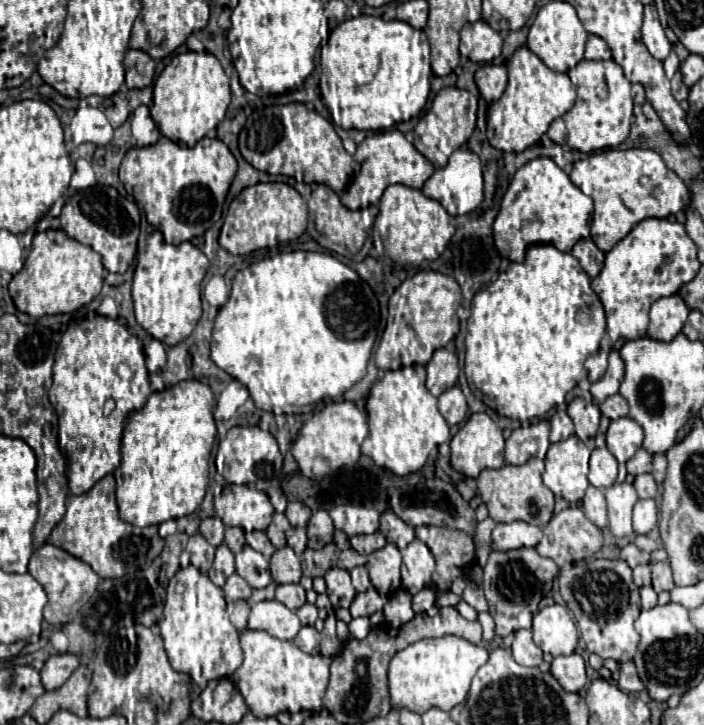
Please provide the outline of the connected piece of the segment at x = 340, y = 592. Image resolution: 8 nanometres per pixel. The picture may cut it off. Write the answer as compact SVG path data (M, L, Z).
M334 567L324 575L324 579L326 579L326 585L328 585L330 603L334 607L348 609L350 603L354 601L354 597L356 597L356 589L350 583L350 573L346 569Z

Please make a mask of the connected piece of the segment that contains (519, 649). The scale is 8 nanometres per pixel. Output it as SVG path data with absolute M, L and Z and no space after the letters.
M520 629L514 633L512 655L516 663L526 667L538 667L542 663L542 649L532 641L532 629Z

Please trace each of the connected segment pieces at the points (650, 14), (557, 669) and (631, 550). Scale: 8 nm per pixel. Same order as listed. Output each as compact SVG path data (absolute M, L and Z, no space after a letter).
M644 5L644 23L642 23L642 41L648 49L650 55L654 55L656 59L664 61L672 49L672 45L668 43L664 29L658 21L658 11L656 5Z
M572 653L568 657L556 657L552 661L550 673L560 681L564 691L580 691L586 685L586 669L584 659L578 653Z
M628 543L626 547L620 549L620 559L624 559L630 567L636 567L640 563L648 563L650 561L650 553L638 549L634 543Z

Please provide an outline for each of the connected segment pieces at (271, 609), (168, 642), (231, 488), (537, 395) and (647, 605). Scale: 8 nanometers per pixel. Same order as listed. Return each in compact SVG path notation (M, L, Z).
M260 601L250 609L248 629L252 631L266 631L278 639L294 639L300 627L296 613L280 601Z
M192 565L180 569L170 581L164 615L158 621L158 627L172 669L178 673L188 673L200 689L204 689L212 679L232 677L242 663L240 639L236 627L226 615L222 589L216 587L206 573L200 573Z
M226 485L214 499L214 507L216 517L220 517L226 527L242 527L244 531L264 531L274 513L268 495L246 485Z
M532 245L522 263L510 263L492 285L474 295L468 319L464 373L472 393L498 415L518 421L542 417L552 407L562 405L566 393L588 375L584 361L598 351L604 331L602 303L576 257L558 251L554 245Z
M652 585L642 587L642 589L640 589L640 597L642 597L642 609L652 609L652 607L656 605L656 601L658 601L658 595L656 595L656 591L652 589Z

